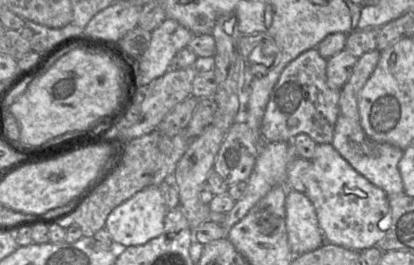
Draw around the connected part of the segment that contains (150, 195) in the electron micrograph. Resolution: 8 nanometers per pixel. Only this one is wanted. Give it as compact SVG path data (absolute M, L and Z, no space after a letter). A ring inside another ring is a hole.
M148 186L113 209L105 228L122 246L143 245L162 234L168 211L159 187Z

